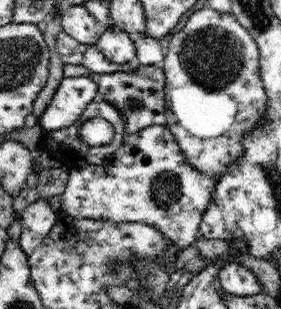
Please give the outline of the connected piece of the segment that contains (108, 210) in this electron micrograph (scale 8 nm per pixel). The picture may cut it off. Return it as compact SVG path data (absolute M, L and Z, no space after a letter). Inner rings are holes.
M153 125L127 136L123 146L110 155L100 165L87 165L80 169L70 169L65 191L60 195L61 211L71 218L83 218L95 222L127 224L143 222L165 235L169 246L161 257L174 261L178 254L196 241L201 222L207 212L212 192L216 189L217 178L207 173L199 173L187 163L185 156L167 126Z

